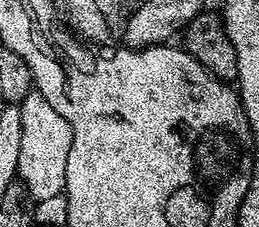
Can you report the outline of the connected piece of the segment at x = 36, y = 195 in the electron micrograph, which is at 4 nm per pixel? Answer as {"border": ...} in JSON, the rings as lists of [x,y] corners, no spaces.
{"border":[[[35,89],[19,102],[19,107],[22,115],[22,140],[17,176],[35,202],[50,199],[53,195],[63,193],[65,187],[66,162],[73,143],[73,129],[46,102],[46,97]]]}

